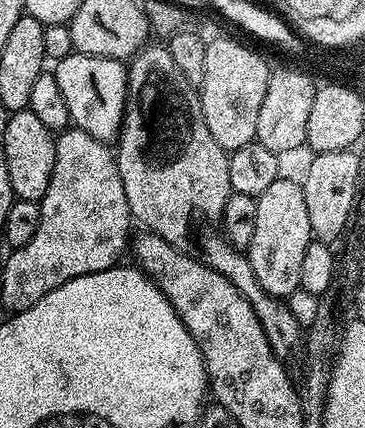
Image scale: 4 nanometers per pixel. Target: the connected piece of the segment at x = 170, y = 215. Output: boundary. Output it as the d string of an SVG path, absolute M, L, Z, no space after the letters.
M148 42L127 64L127 91L133 104L139 108L130 109L129 118L124 119L123 126L119 129L115 165L121 174L121 186L125 186L125 198L129 202L132 217L138 223L140 220L146 231L165 238L169 246L181 250L181 254L189 254L189 258L229 278L229 282L233 282L233 286L237 286L239 293L247 299L249 306L253 306L257 320L261 322L261 328L269 338L273 354L279 360L290 361L290 356L298 348L300 351L304 343L304 325L299 325L299 320L295 317L294 310L287 305L290 303L286 299L270 296L261 286L261 282L257 282L257 274L253 274L253 266L246 251L234 248L227 237L221 234L225 202L232 194L227 161L229 153L218 144L213 134L209 134L209 126L205 126L205 114L196 85L190 84L185 74L177 70L177 62L173 62L170 47L159 42Z

